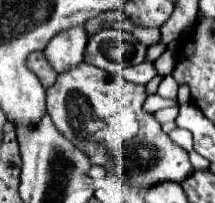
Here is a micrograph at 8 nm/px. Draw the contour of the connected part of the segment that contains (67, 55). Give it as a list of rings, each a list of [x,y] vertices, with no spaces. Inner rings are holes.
[[[77,24],[53,36],[45,48],[45,56],[53,64],[55,72],[61,74],[65,72],[65,68],[71,68],[73,64],[79,64],[83,60],[85,46],[87,46],[87,32],[83,24]]]

